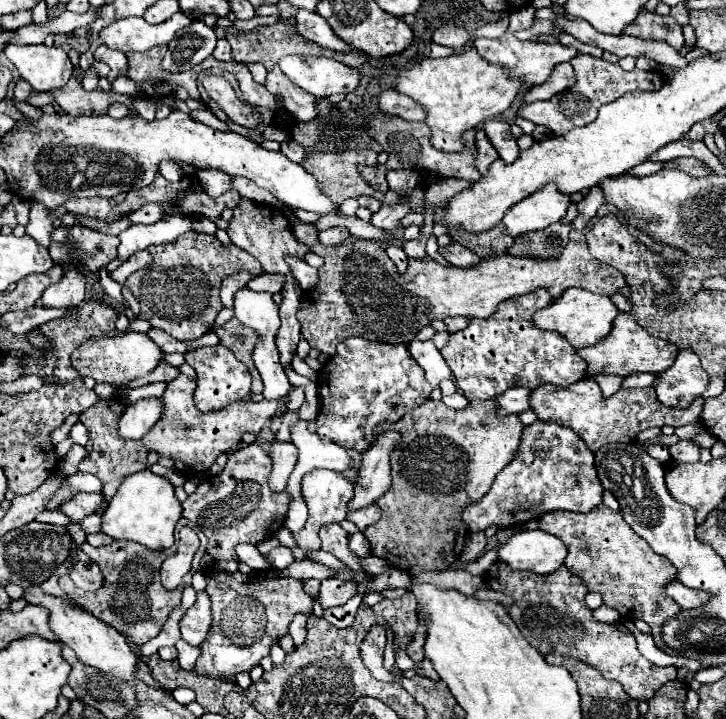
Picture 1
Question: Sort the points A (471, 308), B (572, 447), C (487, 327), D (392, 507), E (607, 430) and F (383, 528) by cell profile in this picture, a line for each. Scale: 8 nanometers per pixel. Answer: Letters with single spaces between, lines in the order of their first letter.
A
B
C
D F
E

